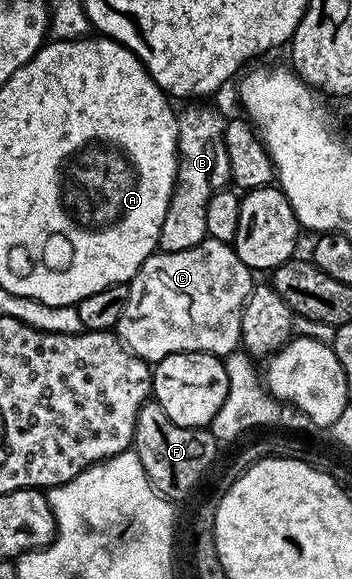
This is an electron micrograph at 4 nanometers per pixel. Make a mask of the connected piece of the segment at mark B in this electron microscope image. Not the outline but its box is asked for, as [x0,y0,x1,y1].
[158,104,230,254]

